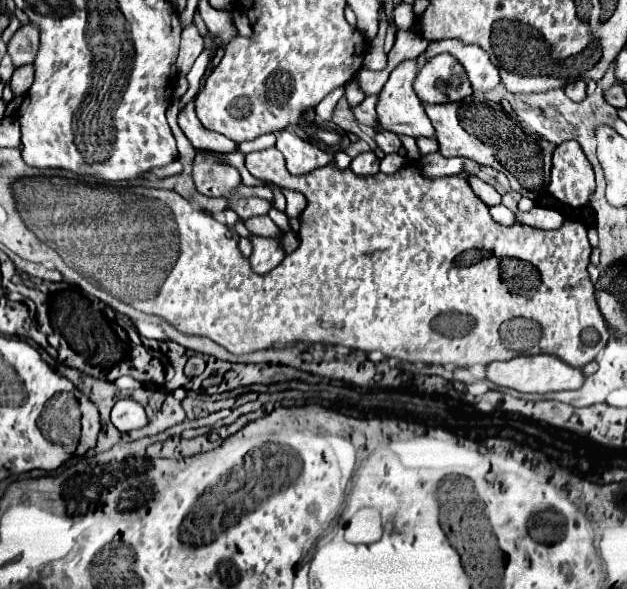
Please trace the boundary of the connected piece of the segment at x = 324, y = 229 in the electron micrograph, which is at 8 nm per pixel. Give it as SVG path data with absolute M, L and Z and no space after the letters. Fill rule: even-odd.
M276 147L248 153L246 169L256 179L300 191L308 199L308 205L300 215L300 247L264 275L252 271L250 261L238 249L238 235L230 231L228 225L218 223L206 211L192 209L190 201L184 201L178 193L168 189L98 189L88 187L86 183L68 181L68 187L56 195L56 207L52 207L56 215L52 215L48 223L38 223L36 227L40 227L40 231L34 231L34 235L56 249L70 269L78 271L94 287L100 287L100 283L108 279L108 271L112 271L112 263L108 263L108 259L116 259L128 243L140 243L140 239L144 239L144 203L152 199L152 203L166 205L178 225L180 253L168 275L160 275L156 295L152 295L152 299L132 299L132 307L166 319L182 333L208 337L234 355L272 349L276 343L294 345L304 341L346 345L364 353L382 351L386 357L394 357L398 361L426 365L470 367L536 353L554 355L572 367L584 367L594 361L598 351L606 345L610 333L596 305L594 285L590 283L586 271L592 251L586 225L566 219L562 227L554 231L534 229L528 225L504 227L490 217L488 207L474 195L464 177L454 175L426 179L420 175L416 165L418 163L408 163L396 175L376 173L372 177L358 177L352 175L350 169L340 171L334 163L330 163L308 175L296 177L288 173L282 153ZM442 315L456 321L442 323ZM516 317L536 321L540 333L536 333L536 339L528 335L528 341L506 347L498 329L504 321ZM322 323L344 325L338 329L322 327ZM588 327L600 333L600 341L596 345L582 343L582 331ZM446 333L460 335L452 337Z

